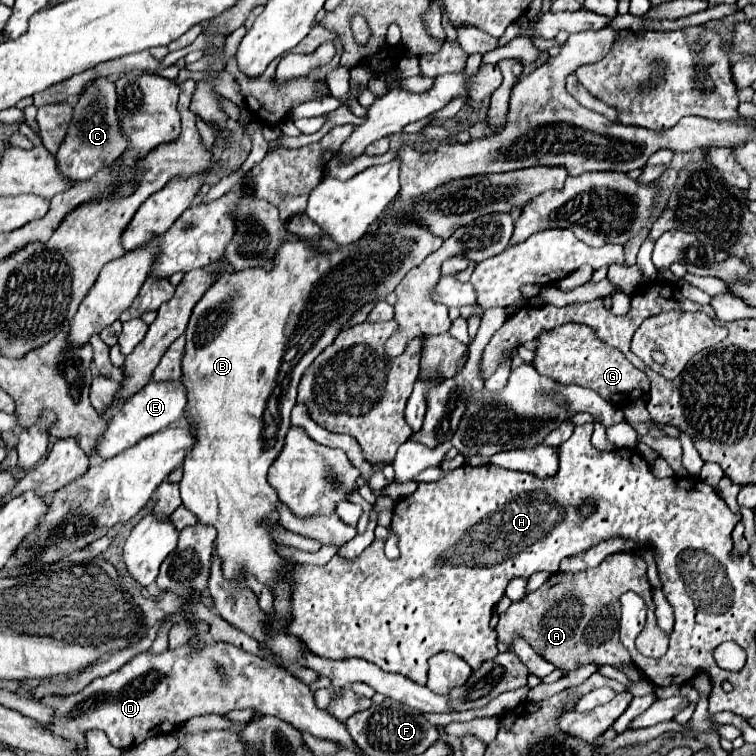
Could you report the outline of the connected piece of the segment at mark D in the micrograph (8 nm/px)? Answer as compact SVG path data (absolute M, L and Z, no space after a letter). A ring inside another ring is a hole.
M189 642L175 650L167 648L161 654L141 652L117 672L105 678L95 678L81 692L63 698L47 696L41 702L55 710L55 722L47 728L57 732L57 736L77 742L79 746L85 744L83 732L91 728L103 730L115 748L131 748L149 738L149 734L157 736L173 732L173 728L193 716L225 716L231 710L253 708L261 714L277 716L301 732L335 740L343 748L359 752L345 724L329 716L327 710L319 710L315 706L313 692L307 684L273 662L225 642ZM217 668L223 668L223 676Z

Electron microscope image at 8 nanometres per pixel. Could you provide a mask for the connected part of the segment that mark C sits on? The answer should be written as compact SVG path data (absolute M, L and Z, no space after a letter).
M97 78L93 80L93 86L83 90L75 104L75 114L69 126L69 136L65 138L65 144L61 144L55 160L57 160L57 170L65 180L79 182L111 160L115 160L123 148L125 148L125 136L121 136L119 120L117 120L117 96L115 96L115 84L109 78Z

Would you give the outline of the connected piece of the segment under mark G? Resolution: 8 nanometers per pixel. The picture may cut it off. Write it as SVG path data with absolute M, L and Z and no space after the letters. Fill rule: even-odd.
M563 324L553 330L541 332L535 338L535 342L537 342L537 350L533 358L533 368L539 374L551 376L561 384L583 382L581 386L595 390L601 398L609 400L615 408L619 408L619 404L639 400L649 390L649 378L645 376L645 372L635 368L623 356L623 352L619 352L617 348L609 348L607 344L597 340L589 326Z

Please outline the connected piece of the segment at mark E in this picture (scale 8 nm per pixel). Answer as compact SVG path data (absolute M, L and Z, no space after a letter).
M183 380L149 382L141 392L131 396L125 404L121 404L121 408L117 408L117 412L113 412L109 416L109 424L103 430L103 434L95 446L95 454L99 454L99 458L103 458L103 460L117 456L119 452L131 448L133 444L143 440L145 436L151 436L159 430L165 430L169 424L183 418L185 404L187 404L187 396L185 396Z

